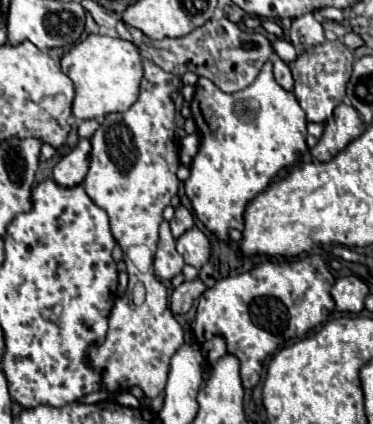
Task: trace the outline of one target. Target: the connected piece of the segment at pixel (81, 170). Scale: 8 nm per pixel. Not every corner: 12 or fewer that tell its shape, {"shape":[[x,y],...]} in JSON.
{"shape":[[89,140],[53,166],[51,180],[73,188],[87,176]]}

